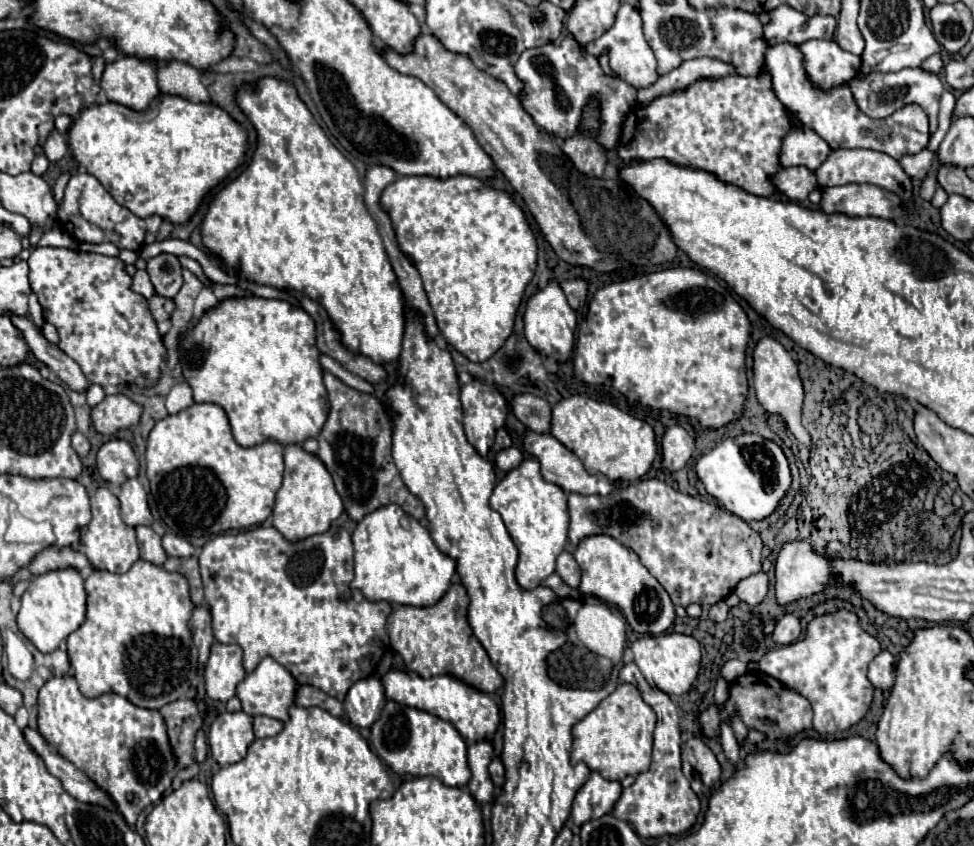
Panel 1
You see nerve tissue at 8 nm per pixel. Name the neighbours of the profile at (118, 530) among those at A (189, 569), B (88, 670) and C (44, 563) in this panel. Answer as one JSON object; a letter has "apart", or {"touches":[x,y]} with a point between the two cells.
{"A":"apart","B":{"touches":[115,572]},"C":{"touches":[86,557]}}

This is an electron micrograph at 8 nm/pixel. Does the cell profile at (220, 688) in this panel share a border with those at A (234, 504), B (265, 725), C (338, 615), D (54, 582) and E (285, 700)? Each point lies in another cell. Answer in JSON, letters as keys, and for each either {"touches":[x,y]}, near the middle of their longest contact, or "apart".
{"A":"apart","B":"apart","C":{"touches":[239,647]},"D":"apart","E":{"touches":[238,683]}}

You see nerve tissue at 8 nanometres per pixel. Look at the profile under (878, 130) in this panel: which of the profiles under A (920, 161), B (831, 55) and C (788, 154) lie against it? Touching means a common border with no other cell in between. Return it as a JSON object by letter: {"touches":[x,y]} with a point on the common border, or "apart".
{"A":{"touches":[910,154]},"B":{"touches":[809,75]},"C":{"touches":[811,129]}}

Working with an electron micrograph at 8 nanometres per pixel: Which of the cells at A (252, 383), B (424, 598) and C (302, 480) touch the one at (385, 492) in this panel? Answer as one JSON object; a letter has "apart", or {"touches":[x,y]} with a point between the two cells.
{"A":{"touches":[328,402]},"B":{"touches":[397,505]},"C":{"touches":[333,481]}}

